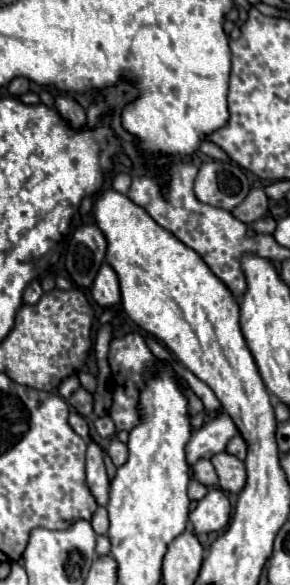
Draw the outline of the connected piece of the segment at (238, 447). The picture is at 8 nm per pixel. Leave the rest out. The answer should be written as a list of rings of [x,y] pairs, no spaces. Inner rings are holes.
[[[234,435],[228,441],[228,445],[226,445],[224,451],[230,453],[230,455],[234,455],[234,457],[238,457],[238,459],[244,459],[246,457],[246,443],[244,443],[244,439],[240,435]]]

